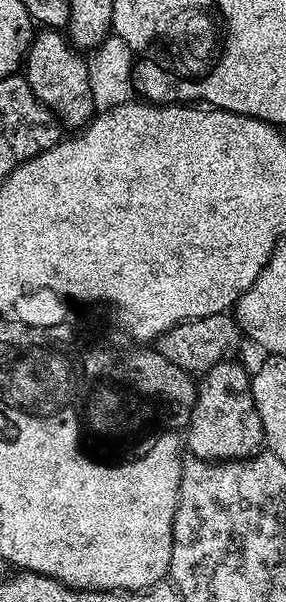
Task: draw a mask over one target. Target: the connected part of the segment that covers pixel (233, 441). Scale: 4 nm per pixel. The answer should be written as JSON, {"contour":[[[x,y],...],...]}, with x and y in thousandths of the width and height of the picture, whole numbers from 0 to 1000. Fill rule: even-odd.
{"contour":[[[825,598],[776,600],[710,616],[650,713],[650,748],[671,761],[706,761],[720,767],[818,767],[899,752],[927,739],[923,713],[888,671],[871,616],[853,616]]]}

